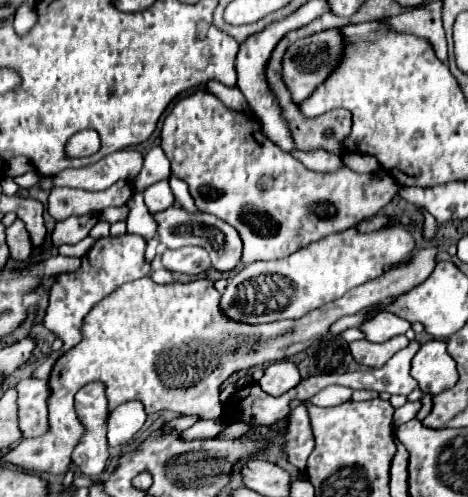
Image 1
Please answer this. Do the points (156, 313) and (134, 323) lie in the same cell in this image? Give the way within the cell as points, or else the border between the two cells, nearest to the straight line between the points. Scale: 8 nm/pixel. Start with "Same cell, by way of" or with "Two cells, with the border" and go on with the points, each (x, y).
Same cell, by way of (147, 316)

